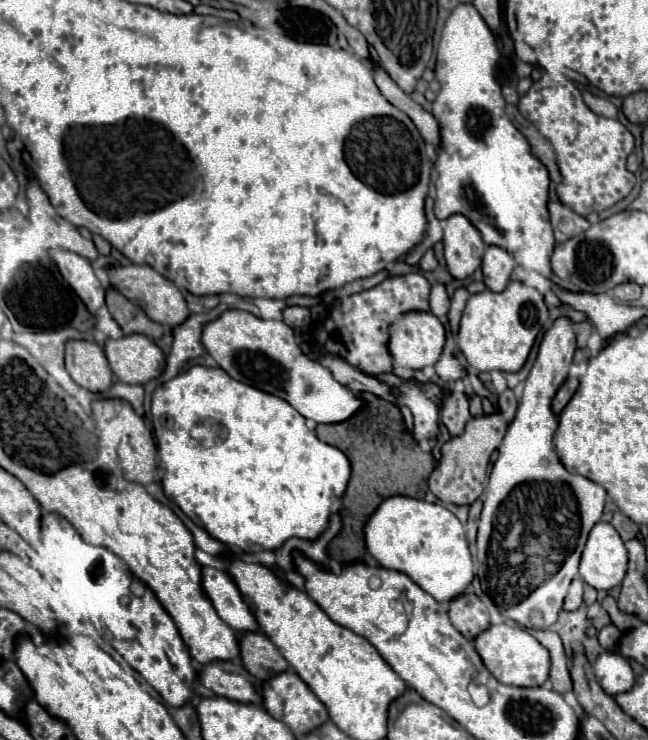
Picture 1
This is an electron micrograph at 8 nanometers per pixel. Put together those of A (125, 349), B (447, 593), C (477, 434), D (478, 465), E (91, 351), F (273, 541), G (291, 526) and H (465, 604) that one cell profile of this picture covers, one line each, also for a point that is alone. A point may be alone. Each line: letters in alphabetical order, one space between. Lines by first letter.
A
B
C D
E
F G
H

